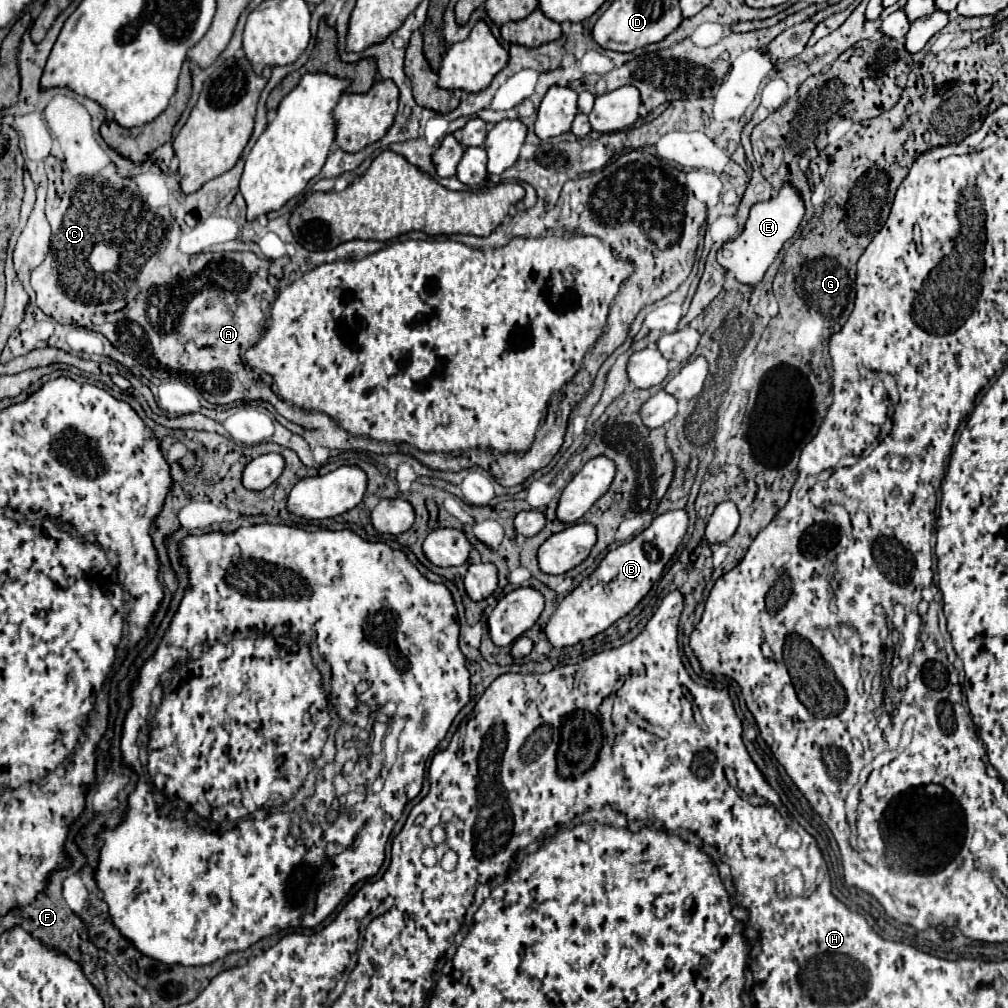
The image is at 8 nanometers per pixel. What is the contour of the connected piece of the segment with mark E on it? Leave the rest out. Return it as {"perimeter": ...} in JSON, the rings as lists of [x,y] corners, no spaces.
{"perimeter":[[[784,183],[774,197],[752,205],[742,233],[718,249],[718,253],[716,253],[718,263],[726,271],[734,273],[734,277],[740,283],[756,285],[764,277],[764,273],[772,265],[772,261],[776,259],[782,245],[798,231],[804,213],[806,213],[806,209],[804,209],[800,191],[792,183]]]}

